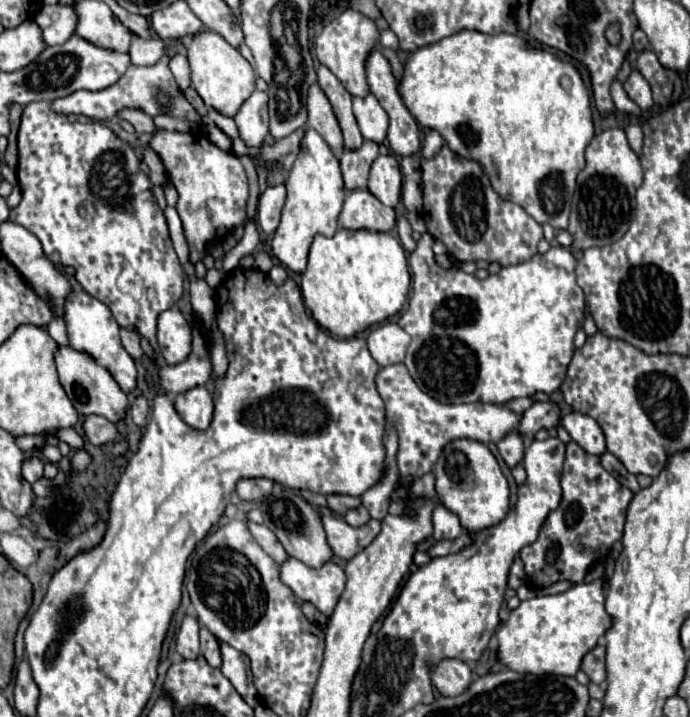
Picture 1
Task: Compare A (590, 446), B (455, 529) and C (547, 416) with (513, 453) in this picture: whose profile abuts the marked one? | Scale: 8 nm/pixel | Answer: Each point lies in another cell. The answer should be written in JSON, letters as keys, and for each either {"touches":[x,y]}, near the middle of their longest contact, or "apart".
{"A":"apart","B":"apart","C":{"touches":[520,434]}}

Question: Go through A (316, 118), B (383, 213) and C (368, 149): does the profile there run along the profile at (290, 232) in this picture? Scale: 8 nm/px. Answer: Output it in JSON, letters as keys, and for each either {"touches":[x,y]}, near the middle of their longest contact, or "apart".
{"A":{"touches":[323,140]},"B":{"touches":[341,210]},"C":{"touches":[341,175]}}

